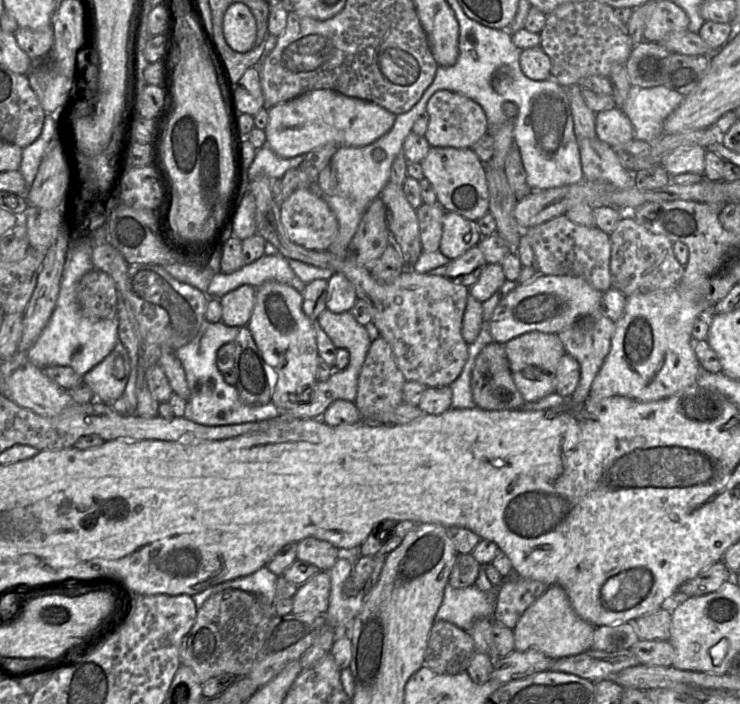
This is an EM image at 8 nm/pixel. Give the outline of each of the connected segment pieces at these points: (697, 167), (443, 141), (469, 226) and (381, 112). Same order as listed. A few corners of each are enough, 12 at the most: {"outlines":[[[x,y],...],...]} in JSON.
{"outlines":[[[681,147],[661,165],[671,176],[703,175],[706,148]],[[449,90],[427,102],[431,147],[471,148],[488,133],[482,107]],[[445,211],[439,251],[454,260],[478,245],[476,221]],[[318,89],[268,110],[279,157],[366,146],[396,116]]]}

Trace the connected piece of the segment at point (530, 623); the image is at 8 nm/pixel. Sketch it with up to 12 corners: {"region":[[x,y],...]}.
{"region":[[550,586],[513,628],[515,650],[552,659],[592,648],[595,626]]}

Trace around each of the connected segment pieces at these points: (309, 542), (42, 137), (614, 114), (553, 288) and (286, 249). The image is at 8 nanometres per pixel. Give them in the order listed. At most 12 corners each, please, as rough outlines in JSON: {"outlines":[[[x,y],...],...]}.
{"outlines":[[[307,537],[297,543],[296,559],[331,569],[341,551]],[[46,114],[41,134],[22,152],[20,172],[30,190],[54,136]],[[619,108],[597,113],[597,138],[612,148],[635,137]],[[539,274],[490,319],[494,342],[557,334],[600,312],[581,277]],[[255,177],[257,234],[286,259],[347,277],[407,381],[450,385],[469,288],[404,270],[391,283],[286,235]]]}

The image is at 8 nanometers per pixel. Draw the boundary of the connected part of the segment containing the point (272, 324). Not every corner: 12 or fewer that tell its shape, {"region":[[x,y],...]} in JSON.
{"region":[[295,288],[256,289],[246,327],[280,410],[311,400],[318,351]]}

